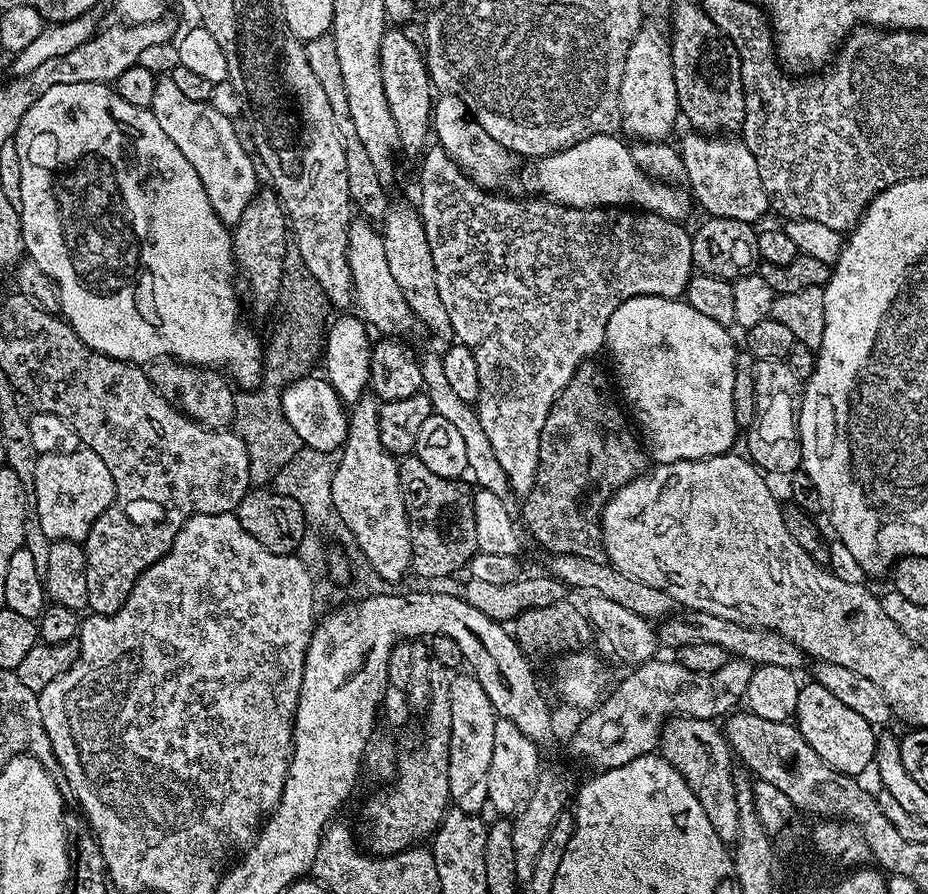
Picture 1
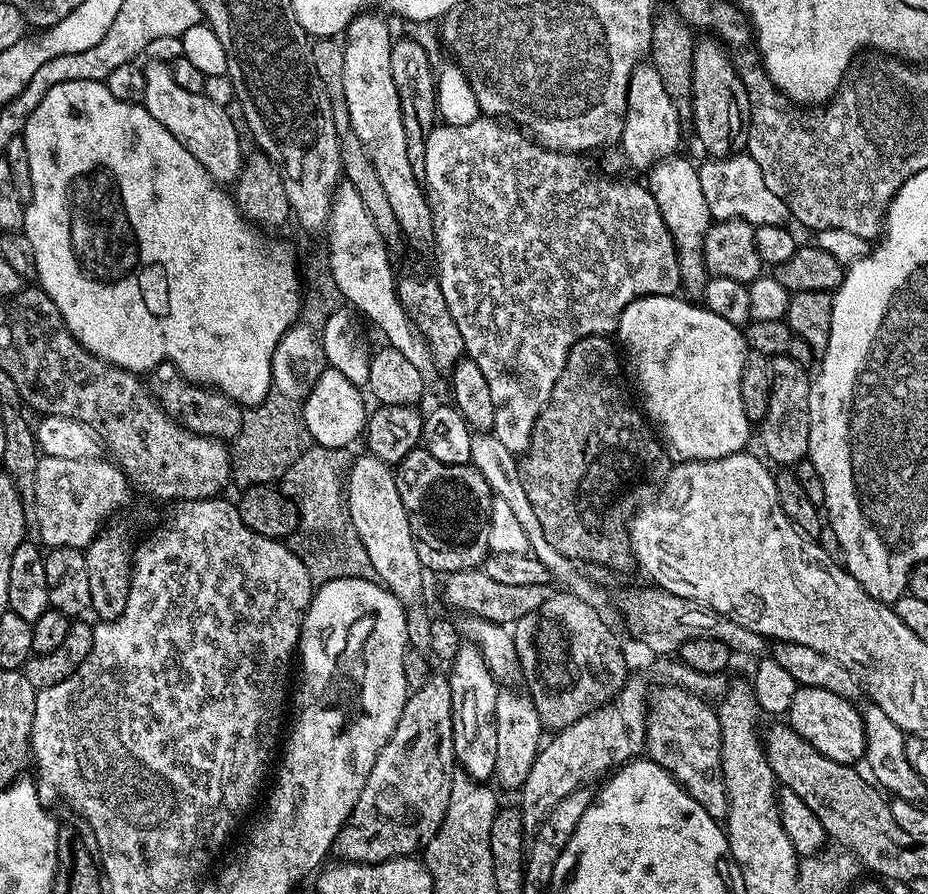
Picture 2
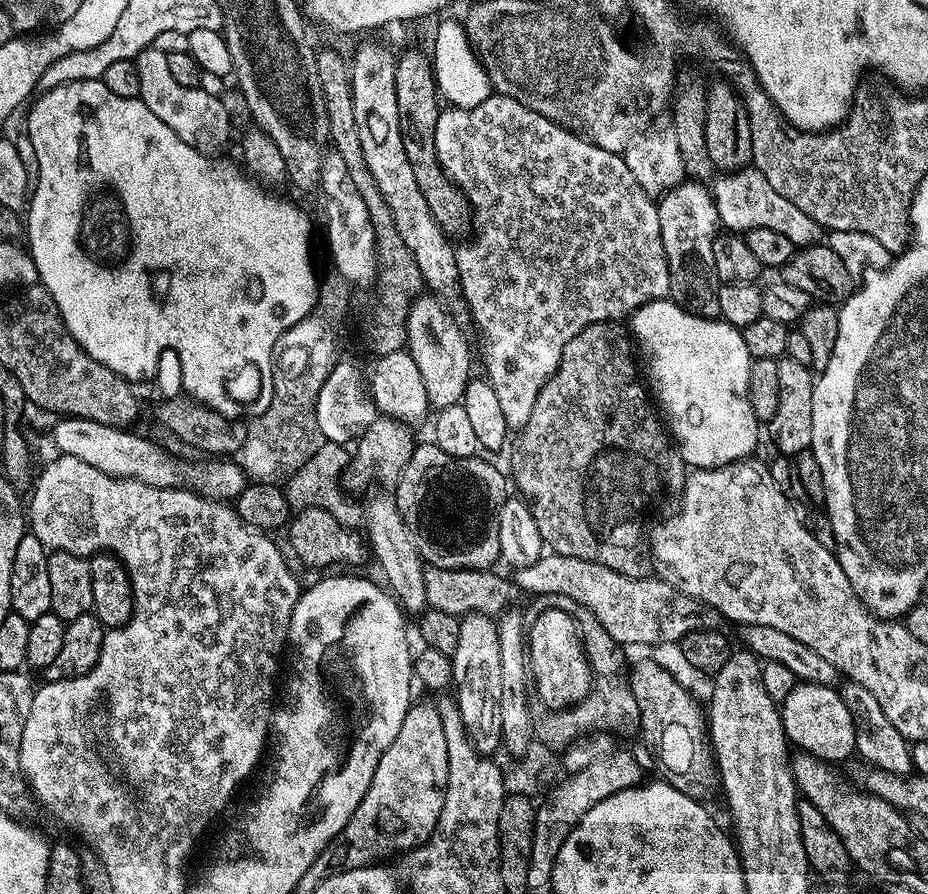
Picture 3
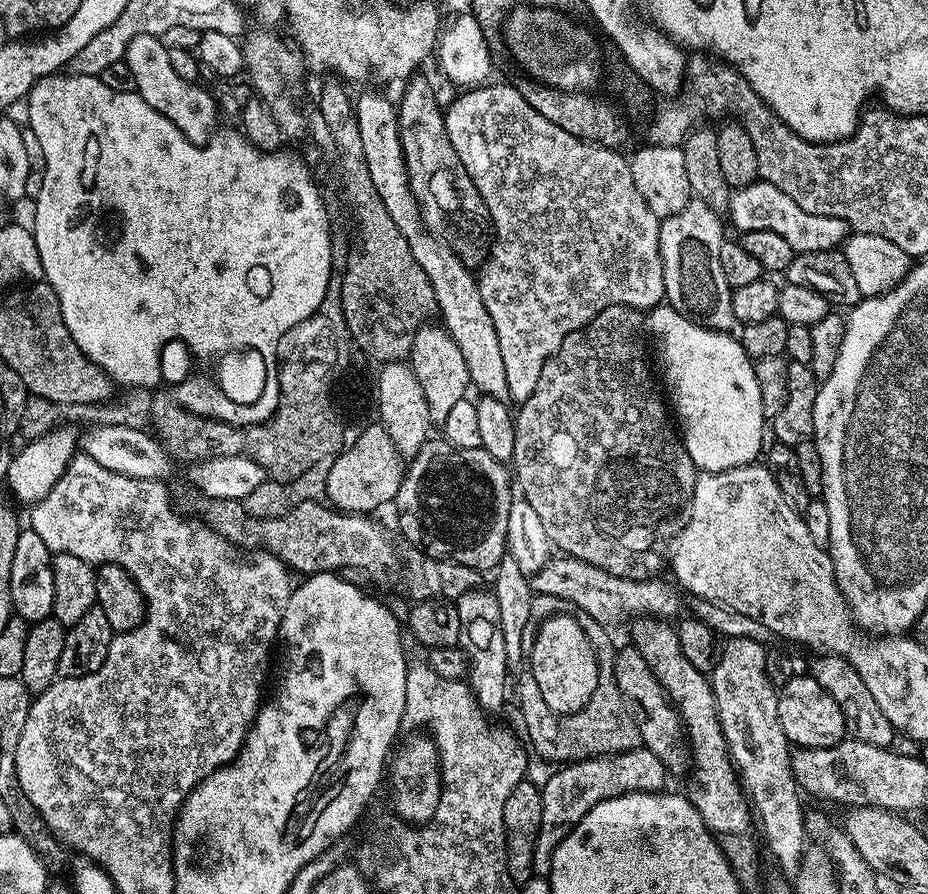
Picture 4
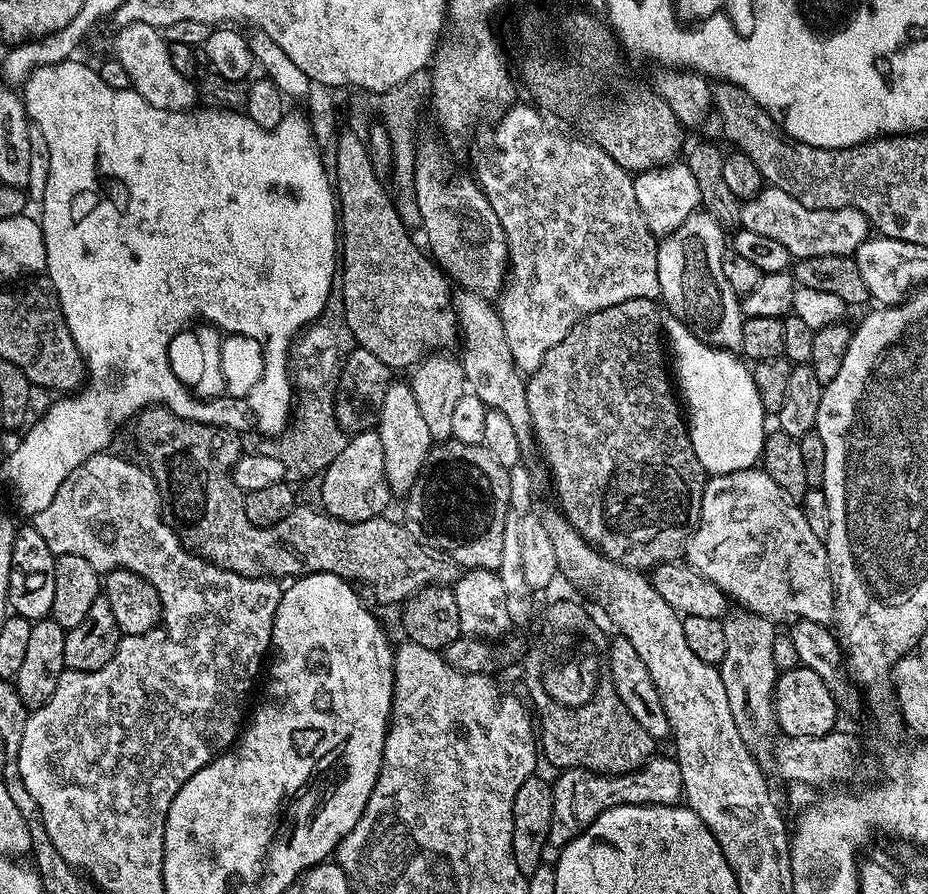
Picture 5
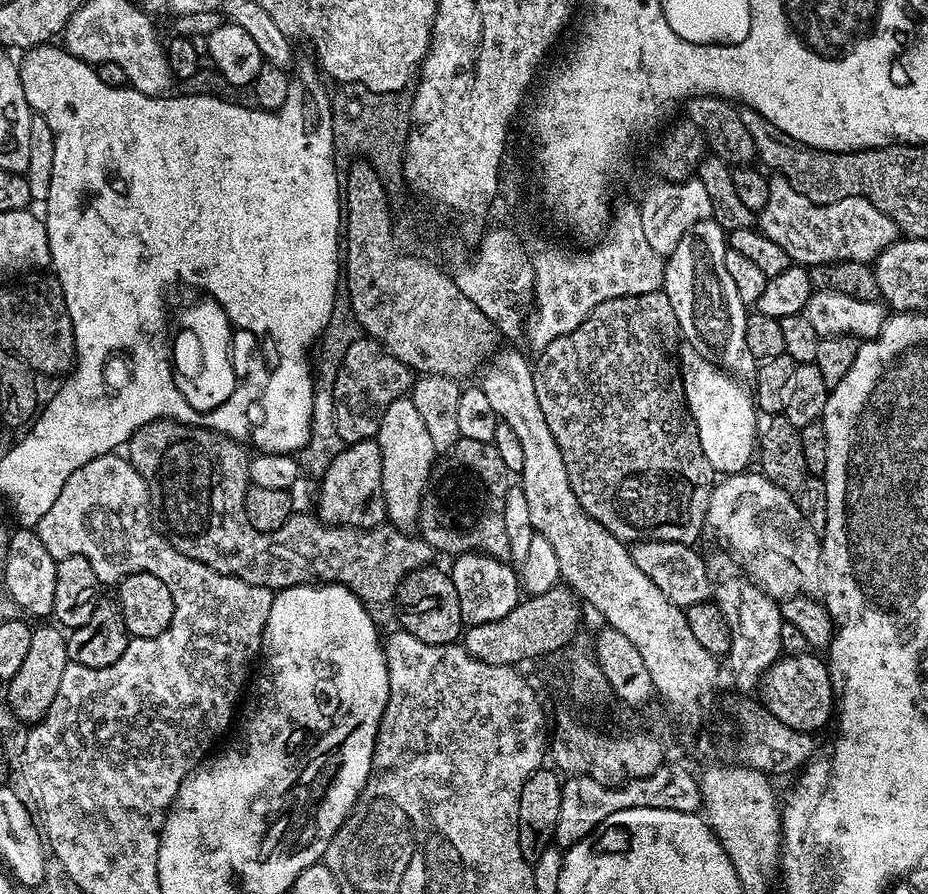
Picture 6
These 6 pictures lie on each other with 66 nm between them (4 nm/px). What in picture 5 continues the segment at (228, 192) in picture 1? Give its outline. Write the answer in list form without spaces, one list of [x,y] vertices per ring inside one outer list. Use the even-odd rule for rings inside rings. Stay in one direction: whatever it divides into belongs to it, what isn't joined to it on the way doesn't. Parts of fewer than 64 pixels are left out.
[[[126,24],[119,29],[112,48],[114,58],[122,62],[126,74],[130,74],[132,88],[150,106],[158,106],[162,110],[186,112],[195,109],[198,104],[198,88],[189,77],[178,74],[170,63],[170,50],[168,41],[164,39],[161,29],[145,24]]]

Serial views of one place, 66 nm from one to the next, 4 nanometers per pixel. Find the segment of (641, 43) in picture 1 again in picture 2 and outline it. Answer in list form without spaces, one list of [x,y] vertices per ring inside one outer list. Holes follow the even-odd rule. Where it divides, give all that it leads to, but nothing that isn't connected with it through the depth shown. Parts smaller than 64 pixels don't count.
[[[641,62],[636,65],[635,70],[630,74],[628,83],[628,109],[624,115],[624,129],[620,135],[619,147],[624,148],[624,156],[636,168],[651,169],[652,165],[660,160],[667,160],[669,156],[677,151],[680,144],[680,120],[682,113],[676,109],[676,103],[672,96],[662,86],[662,78],[658,74],[656,65],[651,62]]]

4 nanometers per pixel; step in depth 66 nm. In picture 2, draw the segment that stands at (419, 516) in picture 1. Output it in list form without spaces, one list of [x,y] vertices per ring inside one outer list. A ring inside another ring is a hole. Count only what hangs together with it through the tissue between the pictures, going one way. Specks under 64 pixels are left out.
[[[423,446],[410,450],[394,471],[423,567],[439,574],[480,568],[490,553],[486,513],[494,499],[486,478],[471,463],[438,462]]]

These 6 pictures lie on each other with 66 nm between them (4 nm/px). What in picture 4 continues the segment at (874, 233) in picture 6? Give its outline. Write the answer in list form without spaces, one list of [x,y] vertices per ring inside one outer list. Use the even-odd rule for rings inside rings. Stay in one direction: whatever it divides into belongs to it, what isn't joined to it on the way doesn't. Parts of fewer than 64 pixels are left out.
[[[757,179],[756,183],[748,184],[745,188],[733,191],[728,198],[727,219],[737,228],[737,233],[743,234],[750,230],[774,230],[790,242],[795,252],[813,252],[827,248],[840,248],[850,235],[848,221],[842,218],[830,218],[810,214],[778,190],[778,186],[770,186],[765,180]]]

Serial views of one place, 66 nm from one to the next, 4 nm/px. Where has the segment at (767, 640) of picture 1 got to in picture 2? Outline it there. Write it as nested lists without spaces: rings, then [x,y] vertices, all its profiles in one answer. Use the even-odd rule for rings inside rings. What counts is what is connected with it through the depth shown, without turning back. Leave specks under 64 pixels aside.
[[[647,586],[648,588],[636,588],[633,592],[625,594],[618,600],[618,609],[623,623],[638,639],[644,640],[644,644],[652,652],[664,656],[667,652],[679,653],[682,642],[690,642],[690,638],[702,638],[709,636],[717,642],[723,642],[737,657],[759,657],[766,644],[765,637],[754,630],[746,630],[746,626],[738,626],[734,618],[726,618],[726,614],[718,614],[718,610],[707,608],[705,604],[699,604],[686,598],[678,598],[678,594],[670,594],[665,588]]]

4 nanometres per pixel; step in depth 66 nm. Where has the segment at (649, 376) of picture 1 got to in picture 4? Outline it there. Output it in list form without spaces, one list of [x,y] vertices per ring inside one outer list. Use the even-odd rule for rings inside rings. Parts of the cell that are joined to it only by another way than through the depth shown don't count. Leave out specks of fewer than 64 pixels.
[[[657,306],[647,313],[646,332],[649,337],[652,335],[656,339],[656,352],[664,363],[663,387],[666,392],[668,387],[667,395],[678,421],[684,449],[690,454],[696,469],[700,472],[725,472],[753,463],[759,457],[756,455],[760,447],[761,452],[765,447],[766,417],[762,410],[762,394],[758,391],[755,363],[746,354],[739,339],[728,332],[704,328],[671,306]]]

